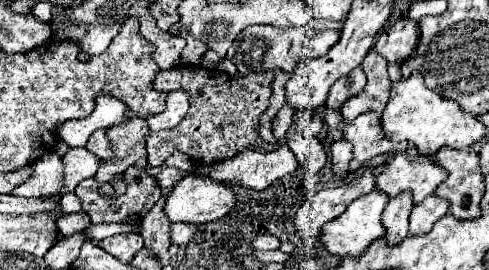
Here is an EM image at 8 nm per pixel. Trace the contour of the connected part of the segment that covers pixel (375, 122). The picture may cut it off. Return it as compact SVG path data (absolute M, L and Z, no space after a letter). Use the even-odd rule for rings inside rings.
M366 112L352 122L344 124L344 140L352 142L354 158L350 162L350 172L362 168L370 158L388 152L402 152L406 150L406 142L390 142L384 136L380 114Z

